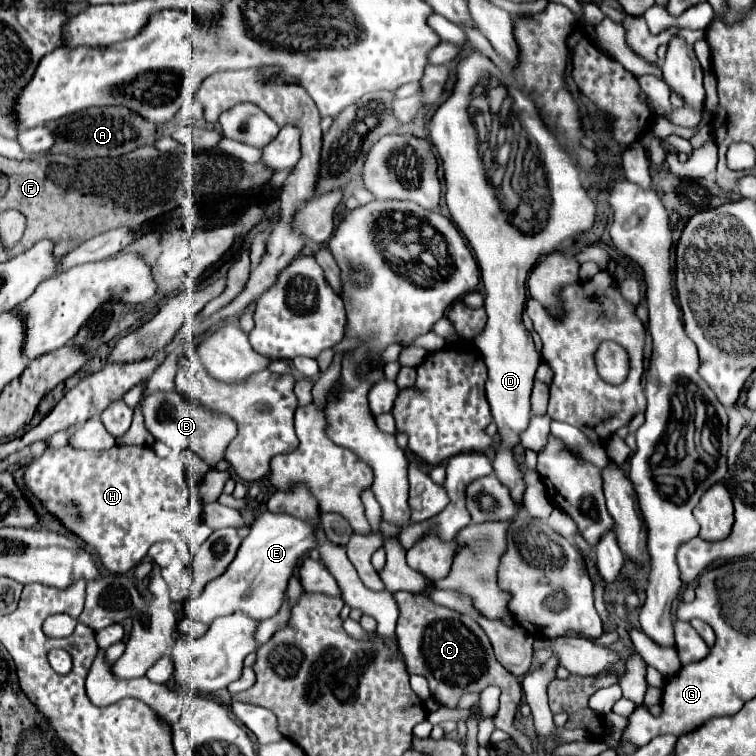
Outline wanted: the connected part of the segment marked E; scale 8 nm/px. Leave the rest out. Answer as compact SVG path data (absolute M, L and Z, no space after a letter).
M269 510L261 512L251 524L251 532L243 540L229 570L211 580L201 596L187 602L187 616L205 624L211 624L223 614L231 614L231 610L243 610L251 614L251 618L263 620L275 616L285 600L289 578L295 574L295 570L299 570L301 560L309 554L309 550L319 546L319 536L315 530L315 524L291 514L275 514Z

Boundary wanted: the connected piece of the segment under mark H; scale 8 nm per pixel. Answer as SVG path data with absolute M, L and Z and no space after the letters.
M63 446L57 450L47 448L43 456L35 458L23 470L25 470L27 486L45 504L45 508L53 512L63 522L65 528L69 528L85 544L95 548L103 566L117 574L125 574L131 568L135 568L141 562L141 558L147 554L149 546L155 542L161 542L161 540L187 542L191 534L191 520L201 518L197 484L189 482L185 472L183 476L179 476L179 482L175 482L169 476L169 462L159 458L153 452L153 448L113 446L101 452L75 450L71 446Z

